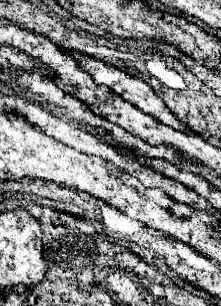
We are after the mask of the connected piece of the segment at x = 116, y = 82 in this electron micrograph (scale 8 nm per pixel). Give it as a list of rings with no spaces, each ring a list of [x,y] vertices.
[[[75,52],[73,58],[77,60],[77,64],[85,72],[89,72],[93,76],[93,80],[97,84],[105,84],[109,90],[123,96],[127,102],[131,102],[133,106],[137,106],[145,114],[153,116],[155,120],[159,120],[159,122],[163,122],[175,130],[181,130],[181,132],[185,130],[185,124],[177,120],[177,116],[163,104],[163,100],[143,80],[133,78],[131,74],[123,72],[121,68],[107,64],[105,60],[93,58],[89,54],[83,54],[83,52]]]

